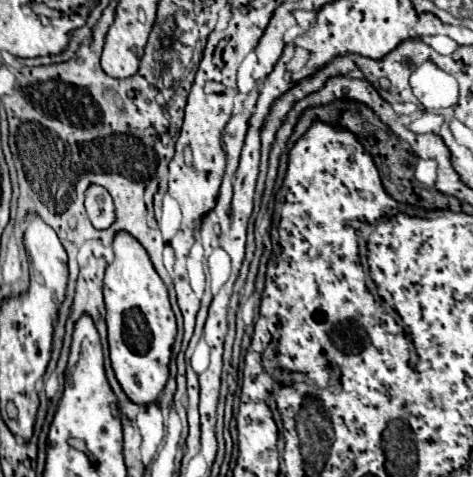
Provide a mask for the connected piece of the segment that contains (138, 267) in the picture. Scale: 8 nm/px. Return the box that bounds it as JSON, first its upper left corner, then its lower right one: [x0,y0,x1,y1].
[104,232,176,406]

